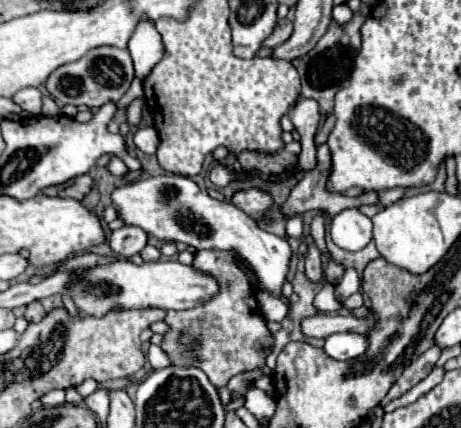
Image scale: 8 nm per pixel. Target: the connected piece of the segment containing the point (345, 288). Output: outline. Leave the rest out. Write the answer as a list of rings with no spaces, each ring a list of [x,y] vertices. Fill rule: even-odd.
[[[349,268],[349,270],[345,270],[343,280],[339,284],[335,284],[335,298],[343,303],[355,292],[359,292],[359,276],[357,276],[357,272],[353,268]]]

